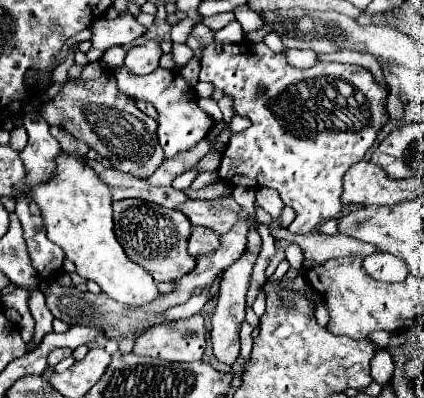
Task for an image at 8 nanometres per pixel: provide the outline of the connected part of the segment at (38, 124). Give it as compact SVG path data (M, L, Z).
M26 113L24 127L28 131L28 147L24 147L20 157L28 175L24 187L32 187L54 173L54 157L58 155L60 145L50 135L48 123L40 117L40 113Z

